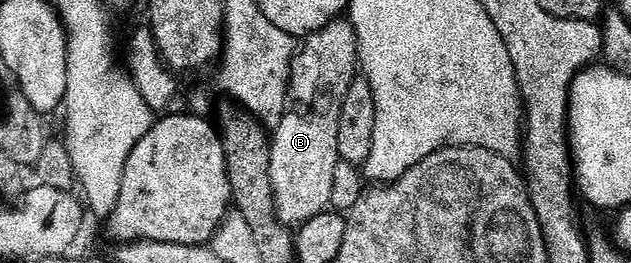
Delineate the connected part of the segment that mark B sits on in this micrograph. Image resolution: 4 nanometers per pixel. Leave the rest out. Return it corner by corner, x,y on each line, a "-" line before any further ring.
344,17
334,20
333,23
327,23
313,35
307,36
299,44
296,54
292,56
288,107
284,110
282,121
271,136
270,181
273,199
276,202
276,216
282,223
299,225
329,210
334,169
340,163
338,117
342,117
342,101
346,101
347,90
358,78
359,67
358,37
351,22

